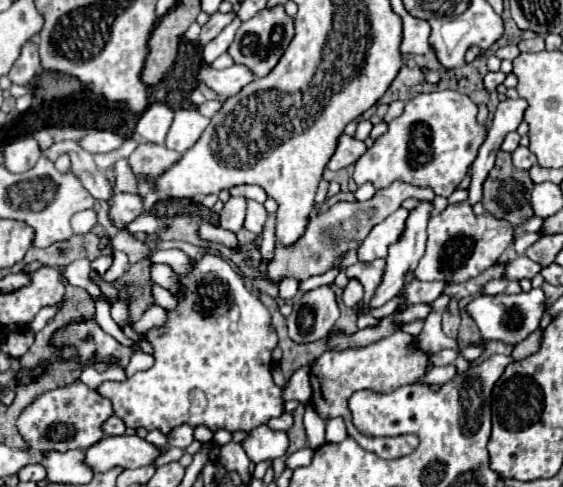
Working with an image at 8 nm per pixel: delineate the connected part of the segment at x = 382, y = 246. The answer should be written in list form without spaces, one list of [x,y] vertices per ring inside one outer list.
[[[399,208],[391,216],[387,216],[381,224],[377,224],[357,248],[359,260],[371,262],[375,258],[385,258],[389,244],[399,240],[399,236],[403,234],[407,216],[409,216],[409,212],[405,208]]]

